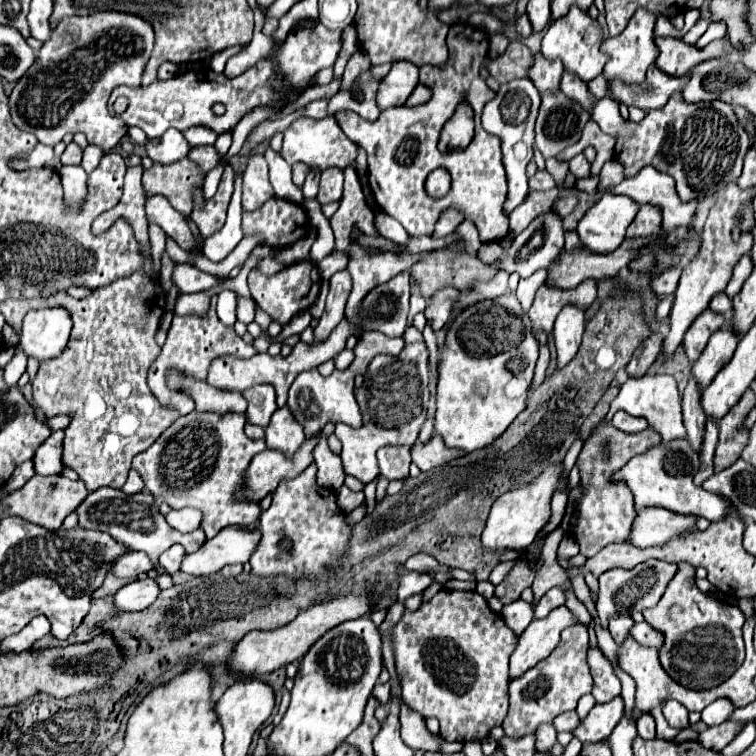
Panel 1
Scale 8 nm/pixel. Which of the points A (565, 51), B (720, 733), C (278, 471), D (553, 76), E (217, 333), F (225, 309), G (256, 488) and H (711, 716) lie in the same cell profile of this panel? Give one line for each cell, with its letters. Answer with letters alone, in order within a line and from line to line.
A
B
C G
D
E
F
H

